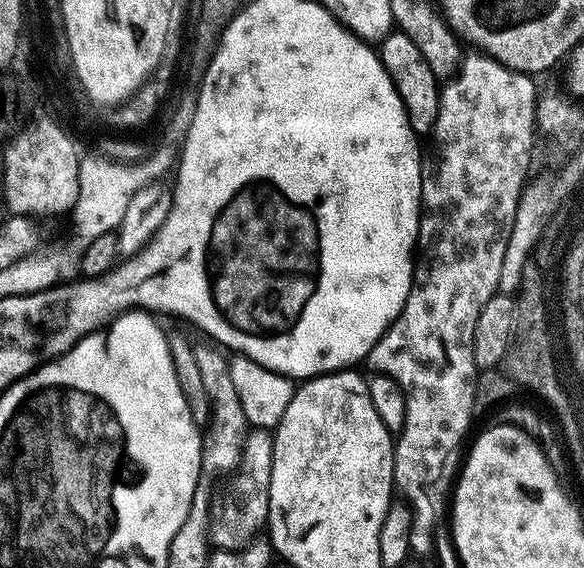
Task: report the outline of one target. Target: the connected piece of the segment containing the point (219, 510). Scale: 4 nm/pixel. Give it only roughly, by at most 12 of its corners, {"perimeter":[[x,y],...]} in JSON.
{"perimeter":[[253,429],[210,517],[214,548],[244,549],[266,526],[274,453]]}

